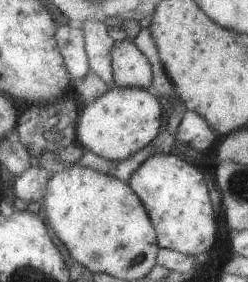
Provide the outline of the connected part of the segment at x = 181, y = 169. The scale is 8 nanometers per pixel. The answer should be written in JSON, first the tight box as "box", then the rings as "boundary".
{"box":[130,154,218,257],"boundary":[[[154,154],[132,172],[130,187],[144,204],[157,233],[157,244],[191,257],[208,253],[218,237],[217,218],[202,171],[187,158]]]}

